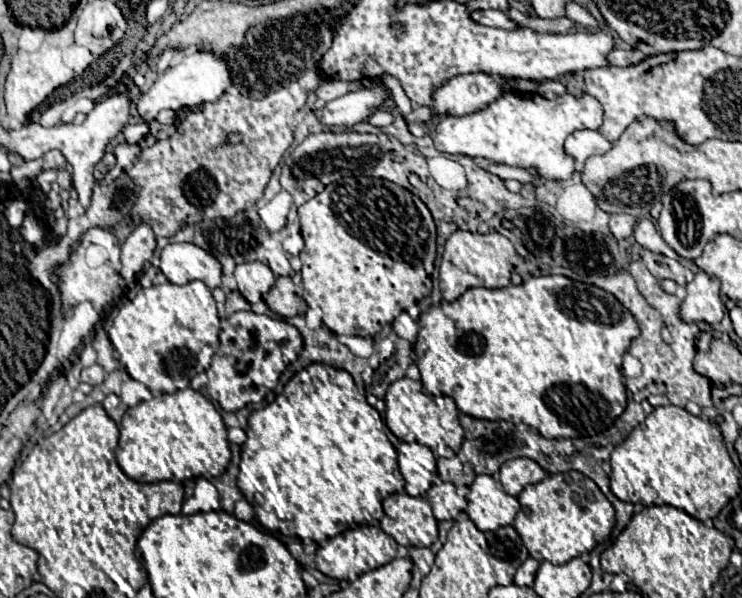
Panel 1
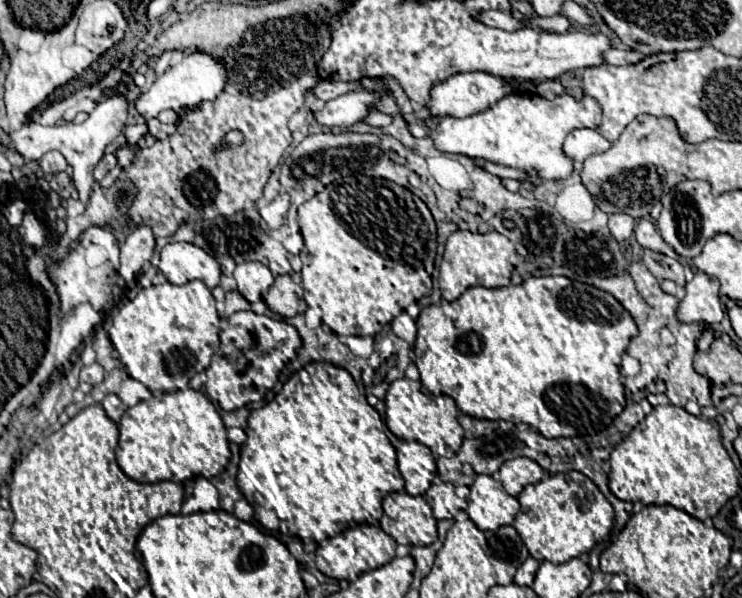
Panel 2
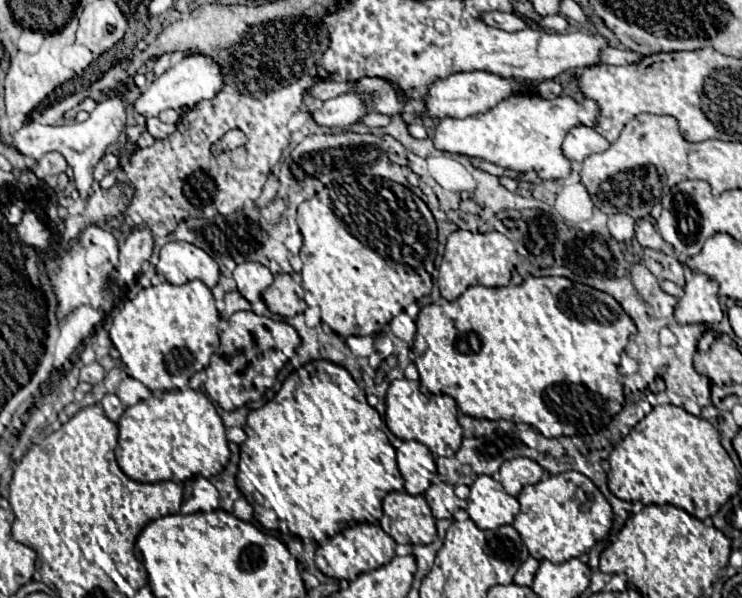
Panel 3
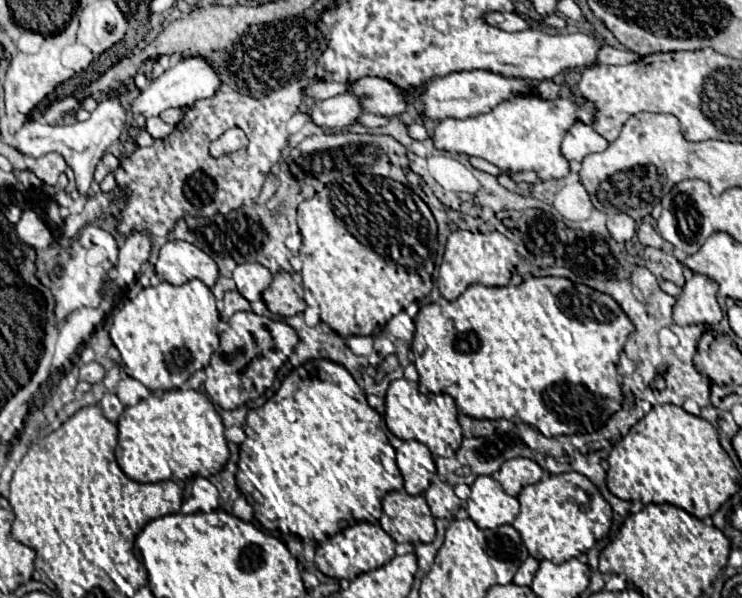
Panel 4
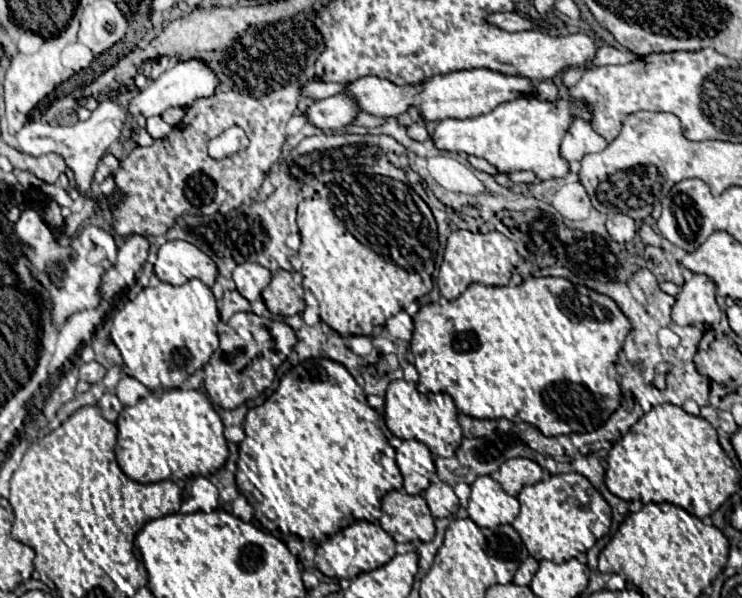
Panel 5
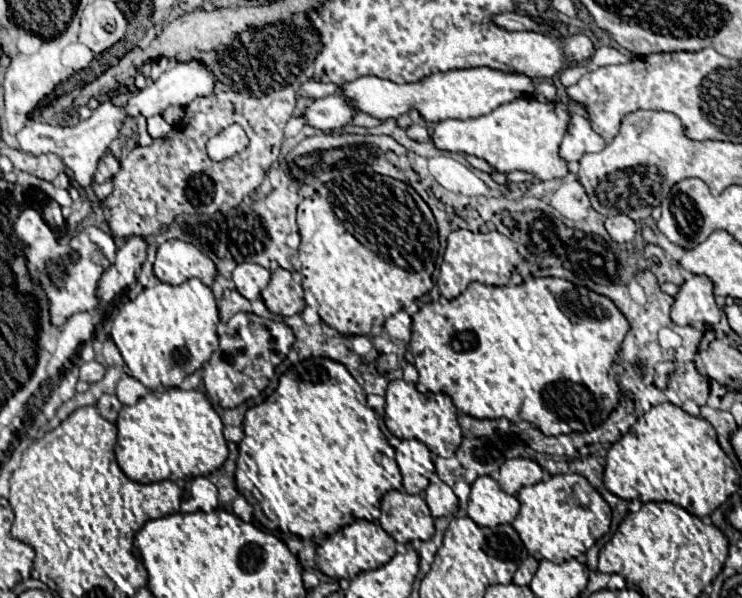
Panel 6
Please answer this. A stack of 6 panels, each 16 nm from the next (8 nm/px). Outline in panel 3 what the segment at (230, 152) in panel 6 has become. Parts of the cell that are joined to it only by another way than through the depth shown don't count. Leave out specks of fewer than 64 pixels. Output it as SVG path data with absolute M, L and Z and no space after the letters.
M230 130L222 136L220 144L214 144L212 152L222 152L222 150L228 150L228 148L238 148L240 144L244 144L244 134L240 130Z

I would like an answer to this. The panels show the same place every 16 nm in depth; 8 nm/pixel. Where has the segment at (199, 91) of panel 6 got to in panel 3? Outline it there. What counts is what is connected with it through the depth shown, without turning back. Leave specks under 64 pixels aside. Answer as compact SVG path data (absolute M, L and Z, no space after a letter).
M188 54L178 64L168 68L162 76L158 76L152 82L152 86L140 94L140 98L134 102L134 110L140 112L144 118L148 118L148 116L158 116L166 108L174 108L174 110L180 110L184 106L192 108L200 100L212 100L214 96L218 96L222 88L224 88L222 66L214 62L210 56Z

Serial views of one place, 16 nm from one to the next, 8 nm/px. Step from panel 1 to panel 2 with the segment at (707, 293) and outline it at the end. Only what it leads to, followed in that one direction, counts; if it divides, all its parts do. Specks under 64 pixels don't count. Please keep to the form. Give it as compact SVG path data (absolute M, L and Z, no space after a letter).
M696 272L694 278L686 284L686 296L678 306L678 320L706 324L720 322L724 316L724 308L718 290L718 280L712 280L712 276L704 276L704 272Z

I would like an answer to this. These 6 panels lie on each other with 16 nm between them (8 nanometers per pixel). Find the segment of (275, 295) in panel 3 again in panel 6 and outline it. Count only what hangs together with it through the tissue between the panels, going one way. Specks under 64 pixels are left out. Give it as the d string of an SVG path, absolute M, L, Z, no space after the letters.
M288 270L272 272L270 284L262 290L262 298L272 314L280 316L294 316L304 310L304 292L298 286Z

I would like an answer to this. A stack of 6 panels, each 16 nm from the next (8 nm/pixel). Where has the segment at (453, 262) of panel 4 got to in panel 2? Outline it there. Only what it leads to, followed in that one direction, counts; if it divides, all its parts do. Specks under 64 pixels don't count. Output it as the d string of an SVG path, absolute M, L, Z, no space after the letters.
M456 230L454 234L450 234L450 238L446 242L446 250L444 250L442 264L440 264L438 282L440 282L442 298L452 302L464 290L468 290L472 286L484 286L484 288L508 286L514 270L514 261L519 260L520 257L514 248L514 244L498 232L472 234L466 230Z

